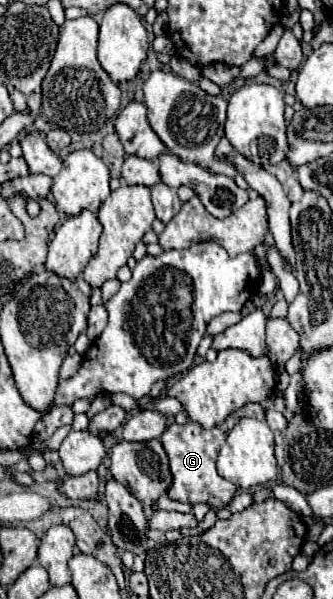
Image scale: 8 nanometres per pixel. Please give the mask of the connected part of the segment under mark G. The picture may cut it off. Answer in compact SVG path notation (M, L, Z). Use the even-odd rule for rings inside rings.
M173 423L171 427L165 429L165 433L161 435L161 445L167 451L169 457L169 469L173 473L173 481L167 489L167 497L173 501L181 501L181 503L207 503L213 509L225 507L229 505L229 501L233 499L237 487L219 477L217 469L215 469L215 461L217 461L217 453L221 447L221 439L225 435L221 433L219 427L211 427L211 429L203 429L199 423L185 423L185 425L177 425Z

